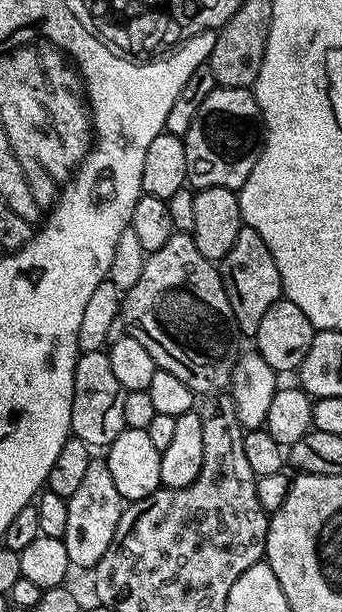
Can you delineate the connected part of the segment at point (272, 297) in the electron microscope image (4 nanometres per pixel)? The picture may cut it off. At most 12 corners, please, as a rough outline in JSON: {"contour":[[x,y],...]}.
{"contour":[[244,227],[221,272],[239,332],[254,338],[284,296],[265,239]]}

